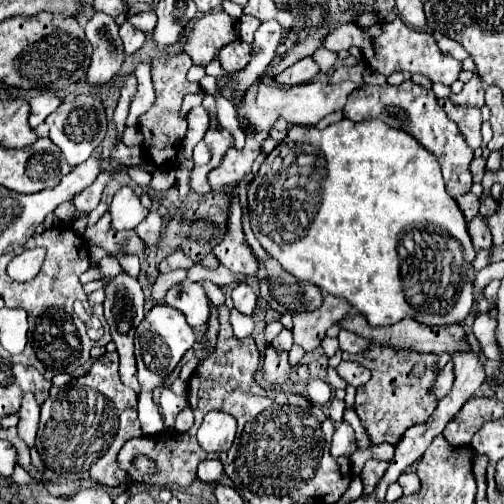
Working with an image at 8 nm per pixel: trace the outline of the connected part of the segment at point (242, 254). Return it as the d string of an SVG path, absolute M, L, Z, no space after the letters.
M228 190L228 194L232 194L232 206L230 206L230 218L228 218L230 232L218 246L214 246L212 252L218 258L218 262L228 270L232 270L234 274L254 276L258 270L258 262L242 232L242 220L240 220L242 208L238 204L238 196L234 194L234 190Z

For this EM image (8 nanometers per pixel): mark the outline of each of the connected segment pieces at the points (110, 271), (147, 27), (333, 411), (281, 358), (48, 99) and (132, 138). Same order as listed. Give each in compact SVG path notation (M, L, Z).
M110 256L102 258L102 260L98 262L98 268L100 268L100 272L102 272L104 278L110 278L110 276L116 276L116 274L122 272L120 264L118 264L114 258L110 258Z
M138 12L138 14L132 14L132 16L128 16L126 18L134 28L138 28L138 30L142 30L142 32L146 32L146 34L150 34L152 30L154 30L154 26L156 26L156 14L152 12Z
M336 398L330 400L330 420L332 422L342 422L344 410L346 410L346 404L342 400L336 400Z
M268 346L264 354L266 354L264 364L262 364L264 378L268 384L280 388L284 382L290 380L290 374L292 374L292 366L288 362L288 352L280 352L280 350L274 350L272 346Z
M46 92L46 94L40 94L40 96L34 96L34 98L26 98L26 102L30 104L30 126L32 128L38 128L48 114L52 114L58 106L60 106L60 98L56 98L54 94Z
M126 128L122 142L126 146L142 146L142 132L138 128Z

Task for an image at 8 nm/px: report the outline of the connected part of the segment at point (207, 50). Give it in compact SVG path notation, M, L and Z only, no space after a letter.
M214 10L196 20L186 36L184 52L196 66L206 68L216 58L218 50L234 40L238 40L238 18L228 16L224 10Z

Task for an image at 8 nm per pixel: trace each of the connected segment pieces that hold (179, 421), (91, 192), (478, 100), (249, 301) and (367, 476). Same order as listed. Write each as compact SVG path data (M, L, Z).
M186 406L186 408L177 415L174 428L176 428L176 430L188 430L188 428L192 428L192 422L194 422L192 410L190 410L189 406Z
M102 172L102 174L96 178L94 184L90 184L86 190L82 190L82 192L72 200L74 206L76 206L76 210L78 210L78 212L90 212L90 210L94 210L94 208L98 206L100 196L102 196L102 192L104 192L104 188L106 188L106 184L108 184L110 180L112 180L112 174Z
M474 74L474 78L470 82L466 82L464 90L460 94L454 94L452 100L458 106L478 106L478 108L482 108L484 106L484 84L482 84L480 76Z
M238 284L232 290L232 300L234 300L234 308L242 314L252 314L254 306L256 306L256 294L252 292L252 288L248 284Z
M374 458L366 460L366 464L364 464L364 468L362 468L362 474L360 474L360 478L362 478L362 482L364 482L364 492L370 494L370 492L374 490L376 480L382 478L382 474L384 474L386 468L388 468L388 462L374 460Z

